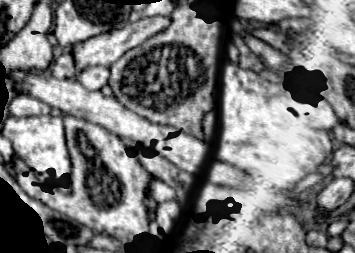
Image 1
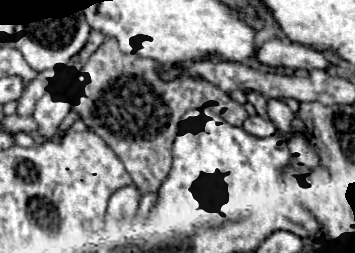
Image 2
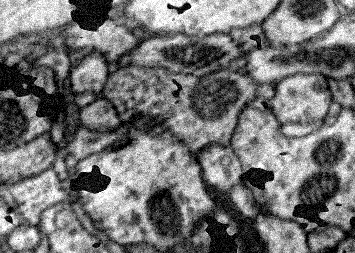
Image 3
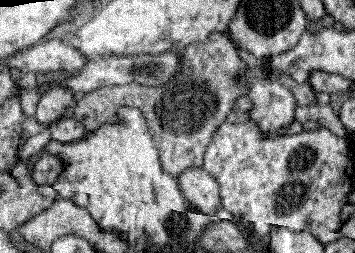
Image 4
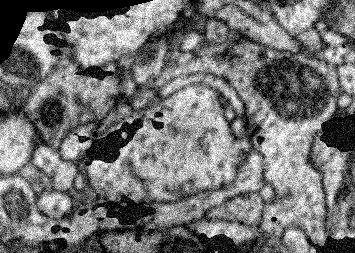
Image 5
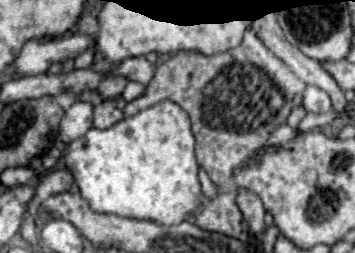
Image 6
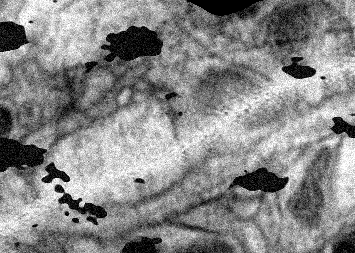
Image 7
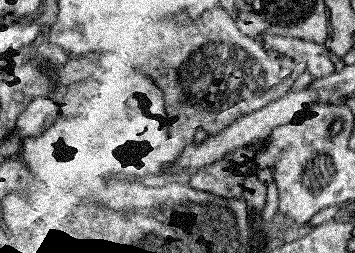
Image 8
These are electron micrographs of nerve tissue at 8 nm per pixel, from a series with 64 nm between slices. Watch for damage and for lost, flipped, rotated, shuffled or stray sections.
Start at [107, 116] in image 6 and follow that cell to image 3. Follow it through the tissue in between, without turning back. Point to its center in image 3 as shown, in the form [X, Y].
[103, 116]

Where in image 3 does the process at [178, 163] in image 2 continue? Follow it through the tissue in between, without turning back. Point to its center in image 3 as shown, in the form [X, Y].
[150, 193]

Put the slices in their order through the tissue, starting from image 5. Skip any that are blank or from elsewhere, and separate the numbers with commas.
5, 7, 1, 8, 6, 2, 4, 3

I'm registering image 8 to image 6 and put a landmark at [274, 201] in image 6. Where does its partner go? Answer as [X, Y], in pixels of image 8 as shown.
[271, 167]

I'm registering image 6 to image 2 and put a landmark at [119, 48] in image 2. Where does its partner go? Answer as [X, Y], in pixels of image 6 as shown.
[245, 42]

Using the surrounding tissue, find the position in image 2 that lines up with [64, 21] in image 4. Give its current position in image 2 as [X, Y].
[256, 22]

